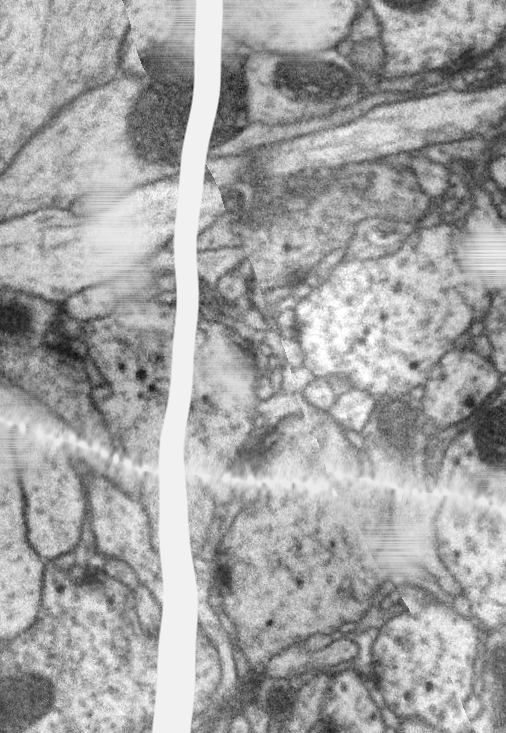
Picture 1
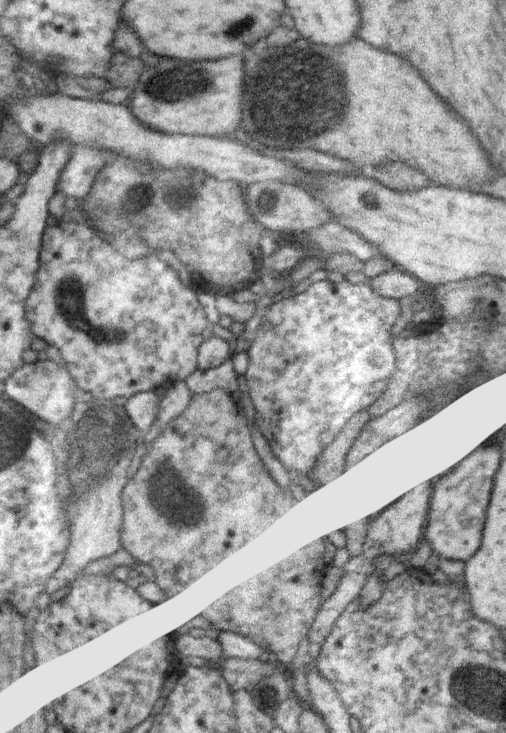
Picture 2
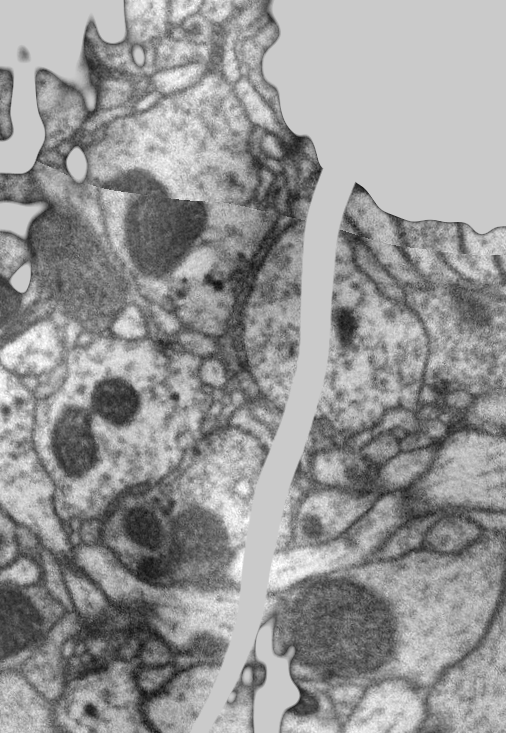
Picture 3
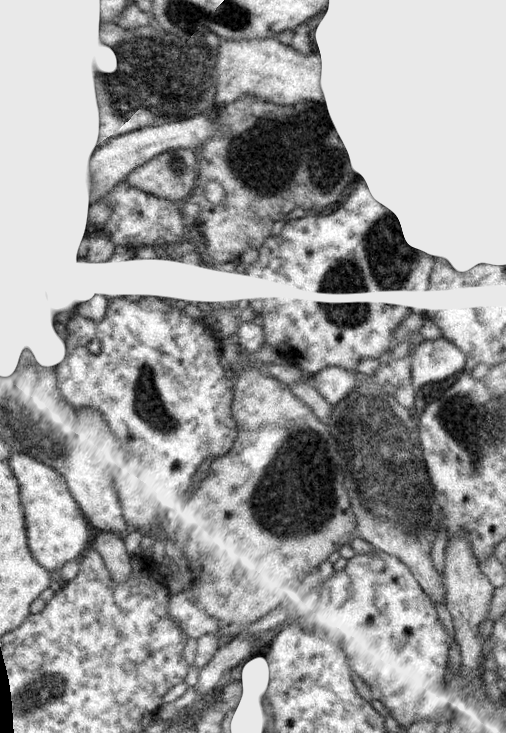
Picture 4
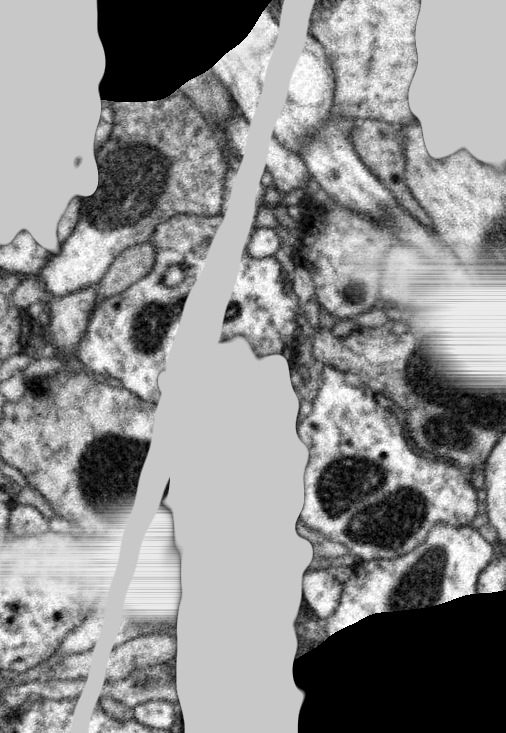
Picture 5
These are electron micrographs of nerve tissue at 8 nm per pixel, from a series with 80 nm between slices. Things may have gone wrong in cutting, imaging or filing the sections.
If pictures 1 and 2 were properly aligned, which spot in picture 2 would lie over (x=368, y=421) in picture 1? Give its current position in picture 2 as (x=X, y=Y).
(x=132, y=426)

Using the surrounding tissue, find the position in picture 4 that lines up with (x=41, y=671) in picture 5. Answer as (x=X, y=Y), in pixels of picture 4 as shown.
(x=454, y=643)

